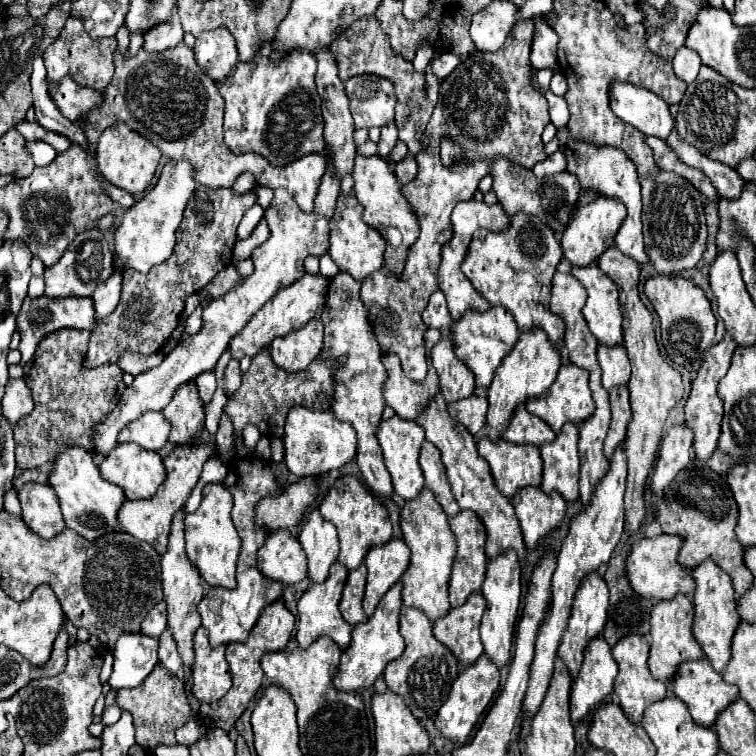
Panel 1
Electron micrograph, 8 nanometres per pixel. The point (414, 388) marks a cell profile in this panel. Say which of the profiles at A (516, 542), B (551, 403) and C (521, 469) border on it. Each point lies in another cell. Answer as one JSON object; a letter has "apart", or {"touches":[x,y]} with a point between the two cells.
{"A":{"touches":[425,405]},"B":"apart","C":"apart"}

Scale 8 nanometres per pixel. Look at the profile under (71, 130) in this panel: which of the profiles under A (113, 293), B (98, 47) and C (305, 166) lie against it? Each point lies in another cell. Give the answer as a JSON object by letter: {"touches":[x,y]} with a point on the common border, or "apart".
{"A":"apart","B":{"touches":[44,68]},"C":{"touches":[85,136]}}

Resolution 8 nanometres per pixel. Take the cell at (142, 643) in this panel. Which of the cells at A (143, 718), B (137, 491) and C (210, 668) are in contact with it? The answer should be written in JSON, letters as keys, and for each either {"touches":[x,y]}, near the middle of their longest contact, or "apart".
{"A":{"touches":[143,680]},"B":"apart","C":"apart"}

